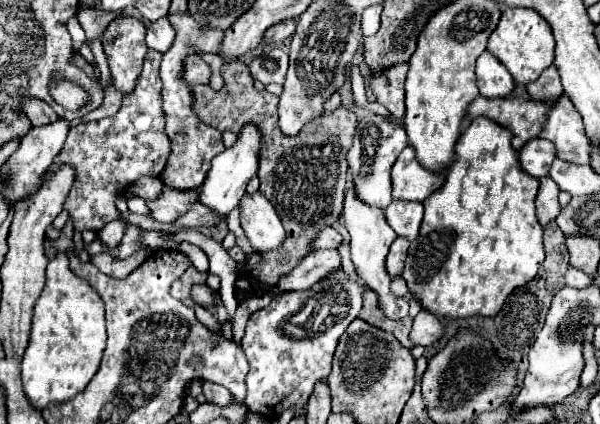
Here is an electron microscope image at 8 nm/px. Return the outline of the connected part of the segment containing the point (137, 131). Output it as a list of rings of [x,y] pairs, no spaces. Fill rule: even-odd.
[[[149,50],[137,86],[133,94],[123,98],[119,112],[111,118],[83,122],[71,128],[61,154],[55,158],[55,164],[67,162],[77,168],[77,178],[65,200],[65,210],[71,214],[79,232],[99,232],[107,222],[123,220],[115,202],[133,182],[143,176],[157,176],[165,168],[169,138],[165,134],[165,114],[161,112],[161,58],[157,50]]]

